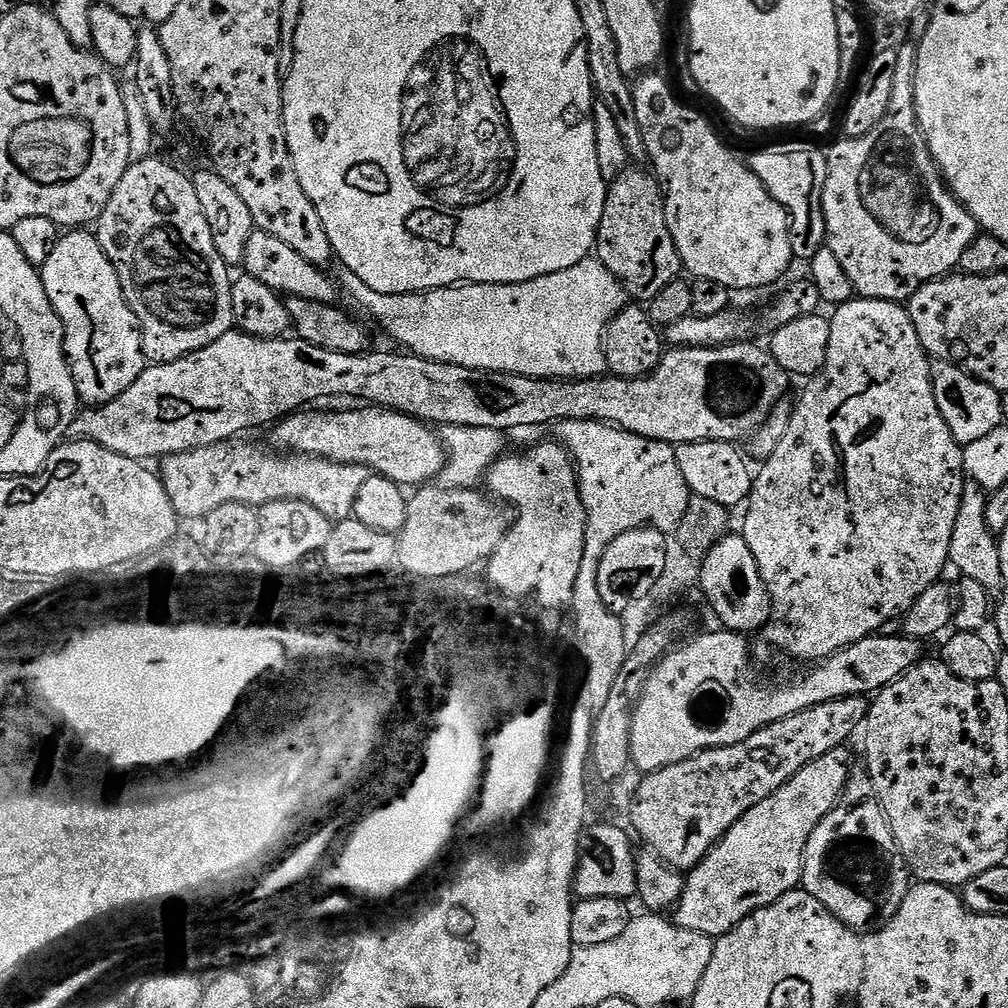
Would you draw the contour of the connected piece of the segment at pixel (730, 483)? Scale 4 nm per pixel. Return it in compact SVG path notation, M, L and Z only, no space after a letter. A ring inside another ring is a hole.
M707 440L675 445L678 470L682 470L682 478L686 478L686 486L693 496L710 498L710 502L718 502L729 510L735 509L735 504L743 505L747 501L752 492L754 468L751 468L753 465L749 457L736 448L739 447L730 440Z

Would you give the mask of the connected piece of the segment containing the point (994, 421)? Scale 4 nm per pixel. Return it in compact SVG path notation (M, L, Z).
M951 360L931 361L932 385L936 391L936 400L940 403L942 418L946 418L946 426L954 434L954 438L962 446L970 442L978 442L978 438L986 438L990 430L1001 427L1006 418L1002 414L1002 393L994 386L977 380L976 377L964 371L958 364Z

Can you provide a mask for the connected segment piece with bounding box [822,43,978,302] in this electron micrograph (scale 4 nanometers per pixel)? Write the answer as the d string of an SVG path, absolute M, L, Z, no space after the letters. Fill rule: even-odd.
M912 43L898 51L894 90L890 93L886 118L882 118L870 134L840 138L836 145L833 143L827 149L826 186L822 190L826 246L834 250L842 270L846 270L853 293L865 300L907 302L923 284L955 273L966 246L978 235L976 220L949 190L920 129L914 98L916 49L917 45Z

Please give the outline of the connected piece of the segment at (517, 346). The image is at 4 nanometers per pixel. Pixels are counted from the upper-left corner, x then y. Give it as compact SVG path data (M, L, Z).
M589 258L578 262L578 266L570 266L570 270L558 270L558 274L546 274L542 278L534 278L530 282L518 282L517 284L462 284L455 288L434 288L431 292L411 292L410 294L378 294L378 290L370 290L358 274L354 274L349 268L341 267L338 284L344 288L403 346L411 355L426 357L430 361L440 361L443 364L466 366L467 369L480 369L483 372L512 373L522 377L538 377L541 380L581 379L605 375L608 369L604 352L604 332L613 316L617 316L626 307L626 293L623 286L606 270L601 260Z

